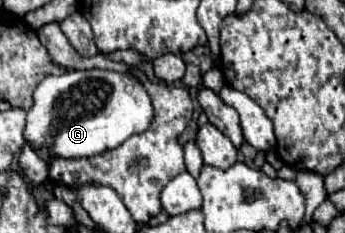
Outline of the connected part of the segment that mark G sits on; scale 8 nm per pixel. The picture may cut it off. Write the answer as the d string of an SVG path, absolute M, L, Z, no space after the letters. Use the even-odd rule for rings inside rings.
M88 69L88 71L68 71L64 75L48 75L34 91L34 105L28 111L24 139L32 143L34 151L46 161L50 155L58 157L92 157L108 149L118 147L134 133L144 133L154 117L152 101L144 85L132 73Z

